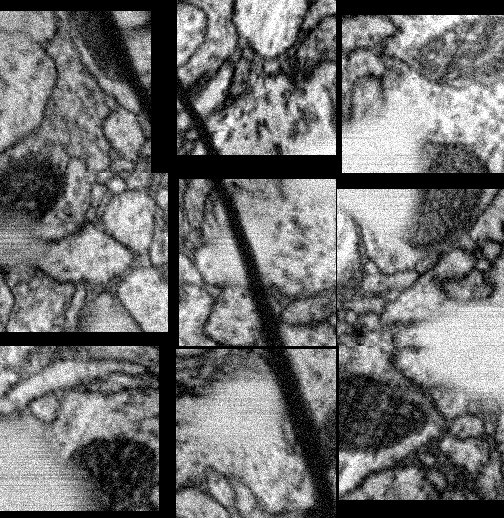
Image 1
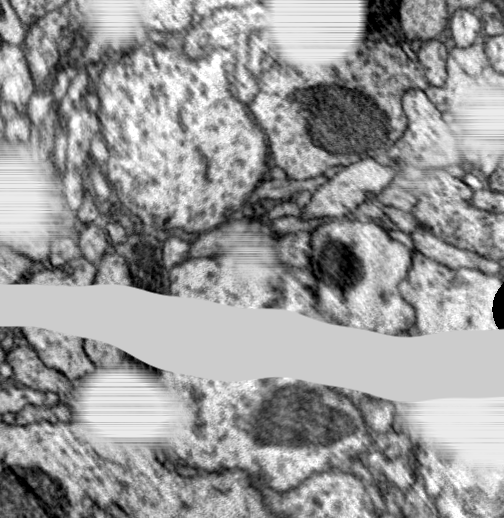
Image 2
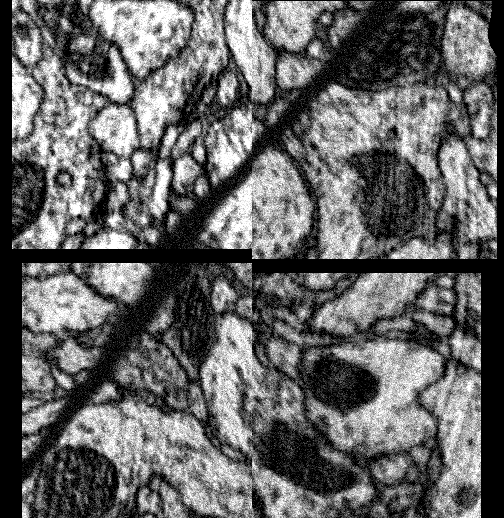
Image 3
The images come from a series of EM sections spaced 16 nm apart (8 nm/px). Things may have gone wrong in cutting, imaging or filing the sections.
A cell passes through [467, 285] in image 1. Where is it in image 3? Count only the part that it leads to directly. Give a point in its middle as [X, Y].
[440, 300]

